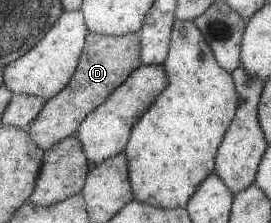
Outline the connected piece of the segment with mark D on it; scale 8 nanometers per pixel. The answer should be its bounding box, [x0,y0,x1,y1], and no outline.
[26,32,142,150]

